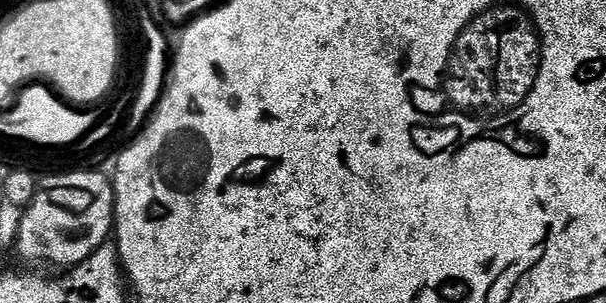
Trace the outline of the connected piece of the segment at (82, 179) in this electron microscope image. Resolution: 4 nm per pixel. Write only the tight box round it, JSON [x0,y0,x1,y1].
[18,173,114,267]

